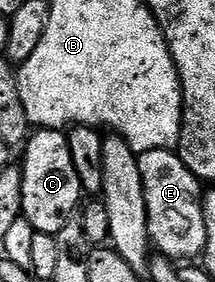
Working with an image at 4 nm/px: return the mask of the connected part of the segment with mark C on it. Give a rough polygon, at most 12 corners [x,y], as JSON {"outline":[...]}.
{"outline":[[33,130],[20,210],[56,235],[82,203],[67,134]]}

